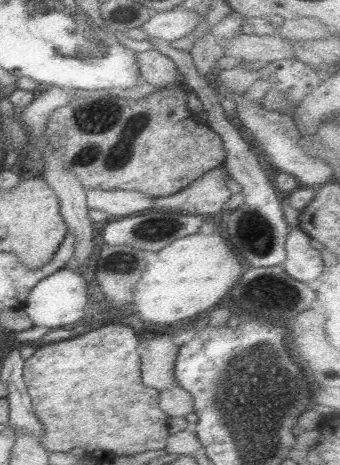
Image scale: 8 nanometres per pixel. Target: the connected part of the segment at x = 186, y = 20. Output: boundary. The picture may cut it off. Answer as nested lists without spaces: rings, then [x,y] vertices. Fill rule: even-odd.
[[[181,6],[168,11],[158,11],[143,26],[147,38],[158,38],[172,42],[178,38],[188,37],[199,25],[200,14],[192,10],[186,10]]]

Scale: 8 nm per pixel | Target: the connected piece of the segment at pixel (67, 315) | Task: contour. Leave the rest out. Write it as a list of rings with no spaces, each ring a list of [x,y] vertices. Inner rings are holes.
[[[64,268],[36,283],[26,299],[24,311],[32,319],[33,326],[60,328],[78,320],[85,320],[89,310],[89,283],[86,274],[77,269]]]

